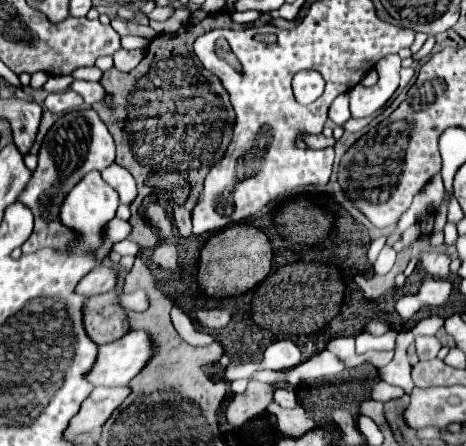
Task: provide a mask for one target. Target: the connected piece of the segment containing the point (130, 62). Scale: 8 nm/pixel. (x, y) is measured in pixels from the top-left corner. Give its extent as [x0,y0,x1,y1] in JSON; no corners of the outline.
[113,50,145,72]

